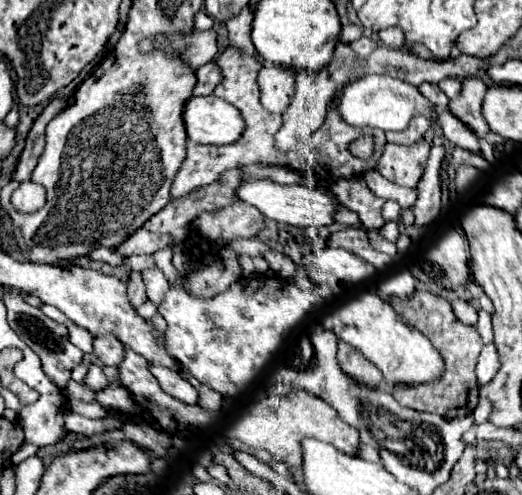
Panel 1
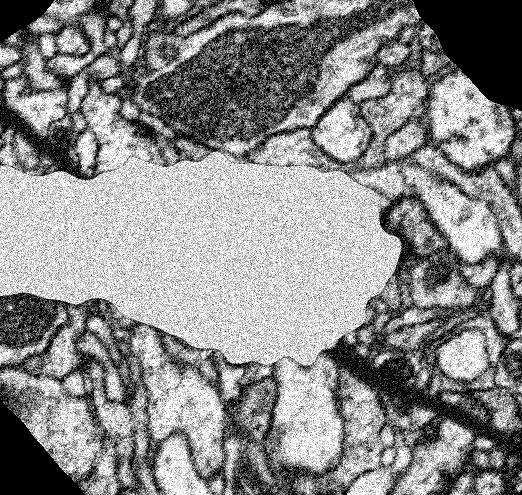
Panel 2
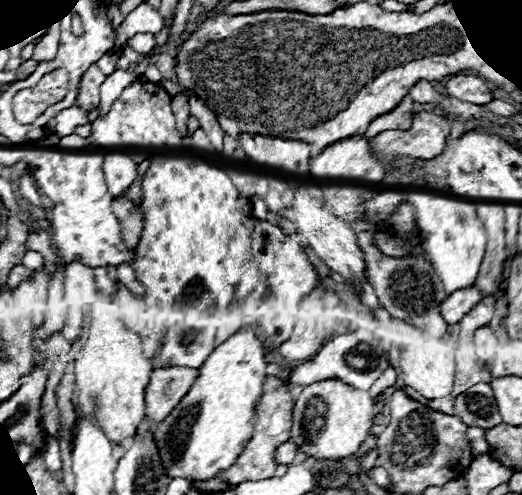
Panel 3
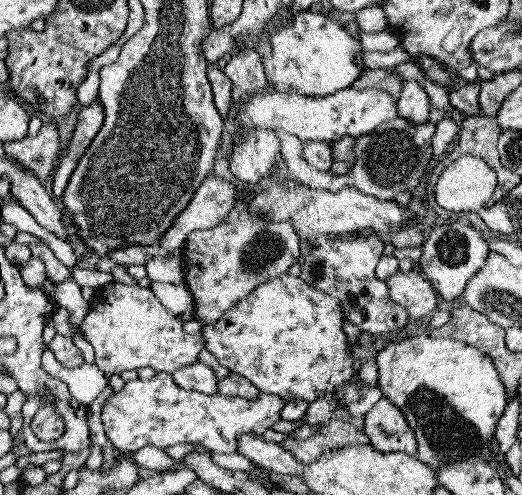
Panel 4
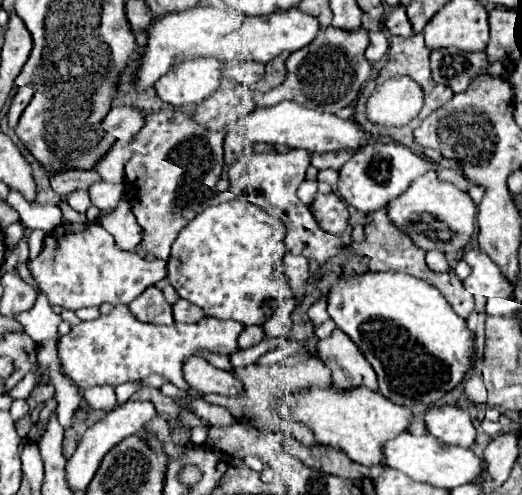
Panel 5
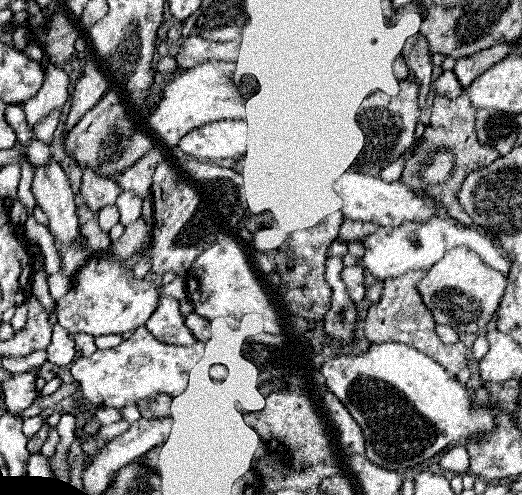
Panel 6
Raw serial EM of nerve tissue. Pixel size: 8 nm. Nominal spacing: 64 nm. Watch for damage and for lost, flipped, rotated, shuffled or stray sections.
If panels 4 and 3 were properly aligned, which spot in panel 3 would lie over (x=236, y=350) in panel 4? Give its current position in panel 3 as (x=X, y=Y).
(x=173, y=186)

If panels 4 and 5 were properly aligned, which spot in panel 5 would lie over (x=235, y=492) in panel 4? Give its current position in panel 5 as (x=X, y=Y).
(x=188, y=426)

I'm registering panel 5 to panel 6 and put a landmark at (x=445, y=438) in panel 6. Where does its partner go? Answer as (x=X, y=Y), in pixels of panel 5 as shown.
(x=463, y=375)

